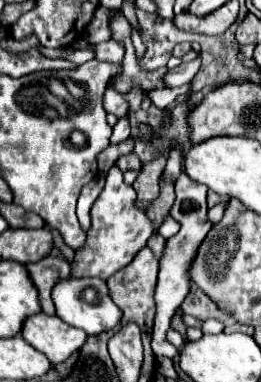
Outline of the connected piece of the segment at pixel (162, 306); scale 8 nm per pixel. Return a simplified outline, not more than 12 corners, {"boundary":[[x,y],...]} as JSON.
{"boundary":[[176,181],[168,239],[156,285],[155,356],[178,349],[164,335],[188,295],[188,269],[210,231],[206,187]]}

